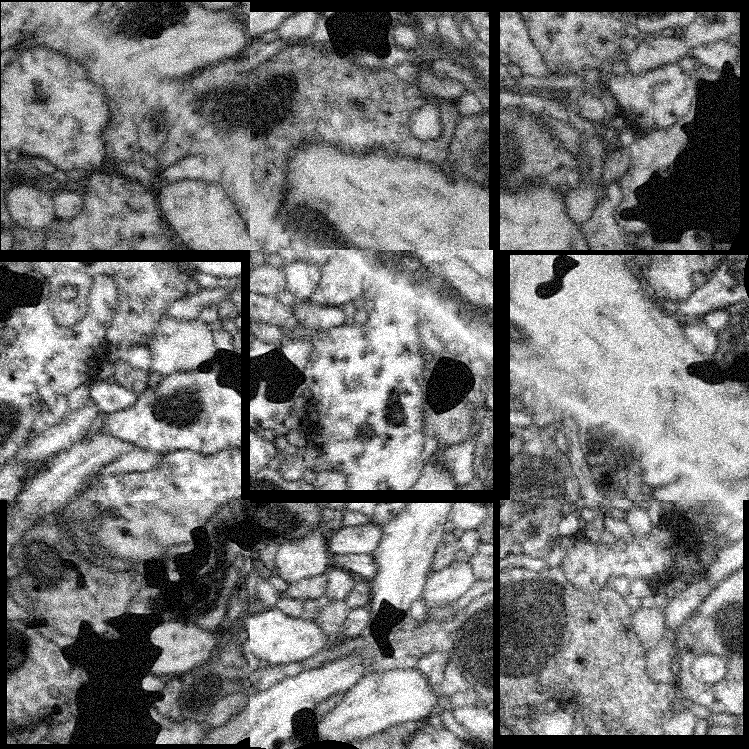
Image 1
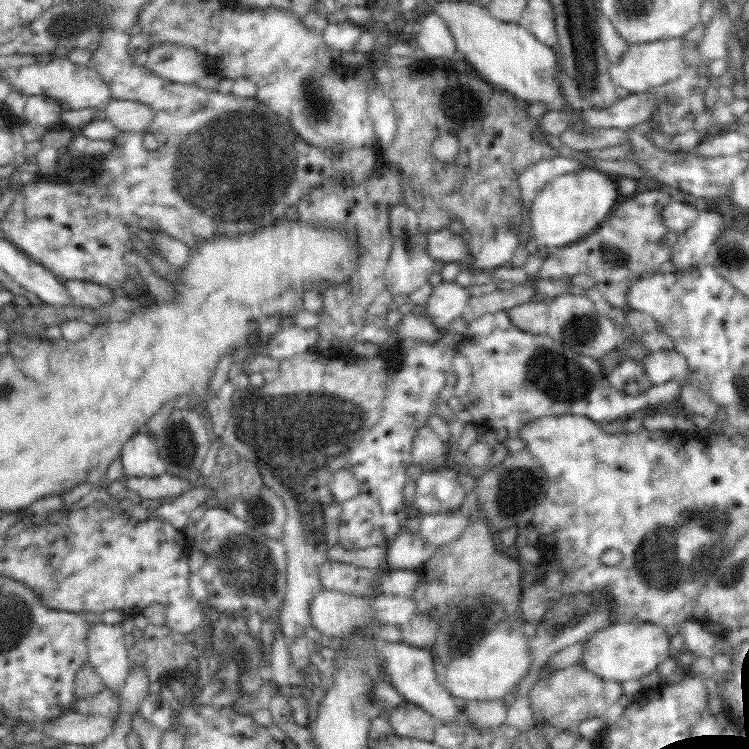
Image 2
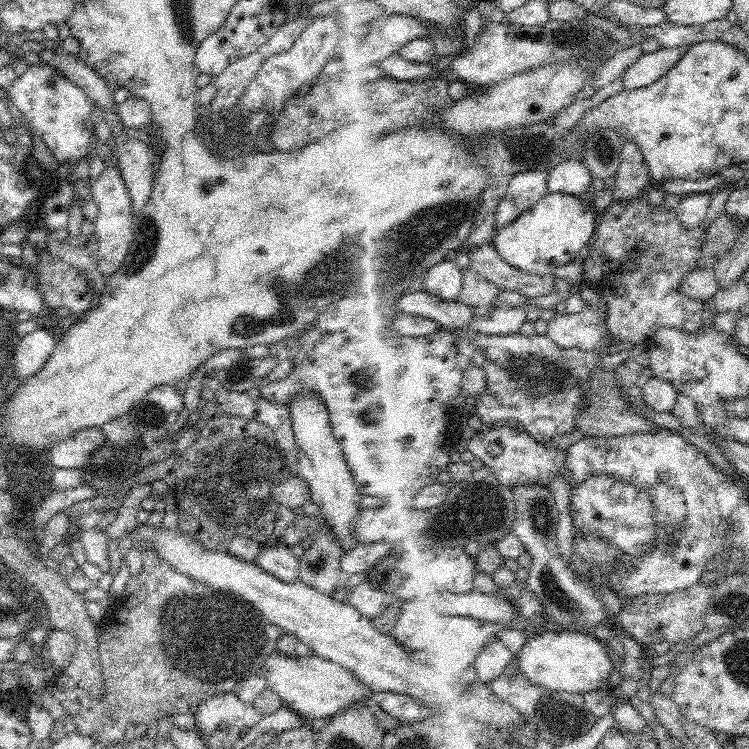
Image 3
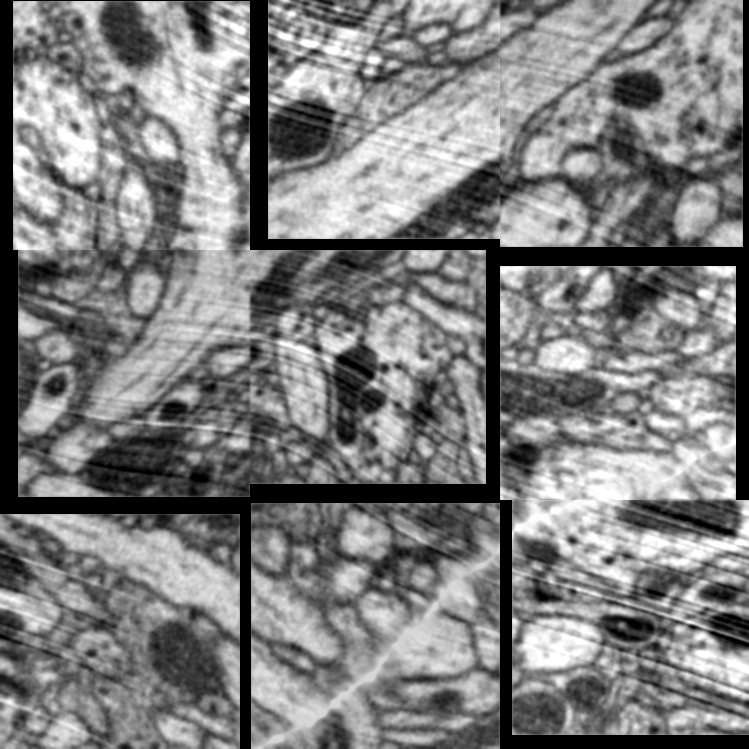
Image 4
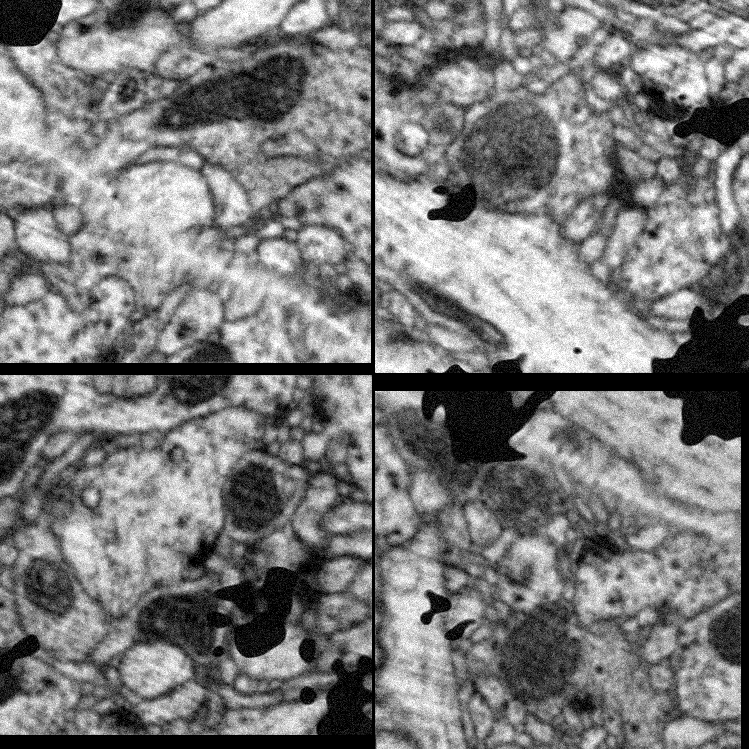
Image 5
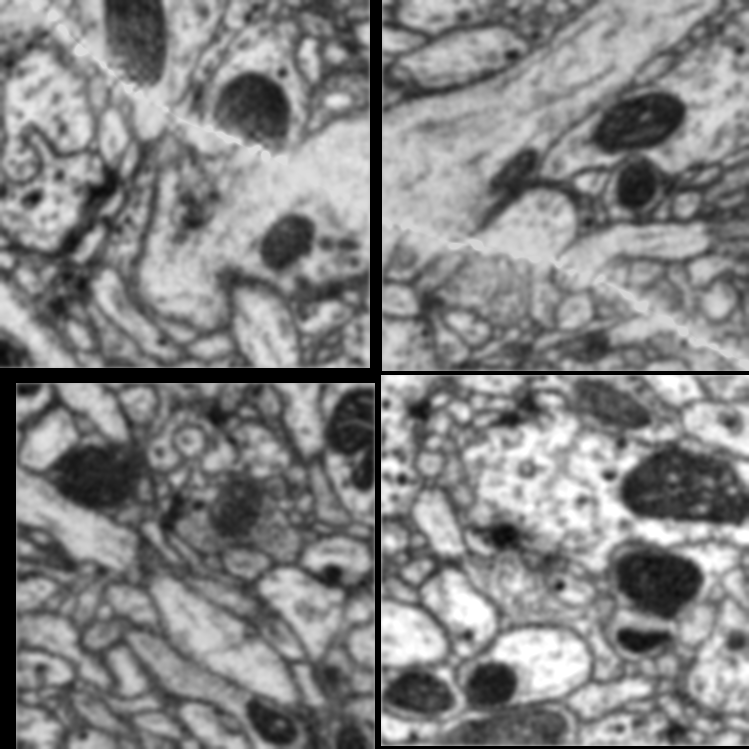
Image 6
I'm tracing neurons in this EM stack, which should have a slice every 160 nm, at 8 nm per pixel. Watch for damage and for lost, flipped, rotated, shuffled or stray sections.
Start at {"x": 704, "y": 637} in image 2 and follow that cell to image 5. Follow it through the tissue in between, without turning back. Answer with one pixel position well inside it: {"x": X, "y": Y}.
{"x": 194, "y": 614}

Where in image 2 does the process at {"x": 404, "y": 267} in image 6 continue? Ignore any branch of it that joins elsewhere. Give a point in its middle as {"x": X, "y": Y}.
{"x": 446, "y": 302}

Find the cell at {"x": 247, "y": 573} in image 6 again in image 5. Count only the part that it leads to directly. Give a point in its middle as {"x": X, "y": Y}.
{"x": 467, "y": 612}

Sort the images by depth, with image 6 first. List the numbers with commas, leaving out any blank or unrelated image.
6, 4, 3, 1, 5, 2

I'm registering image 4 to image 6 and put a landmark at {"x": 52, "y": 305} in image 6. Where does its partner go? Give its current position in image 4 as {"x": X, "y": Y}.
{"x": 97, "y": 345}

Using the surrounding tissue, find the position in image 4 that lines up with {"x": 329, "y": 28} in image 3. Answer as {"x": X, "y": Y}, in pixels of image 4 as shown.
{"x": 360, "y": 47}

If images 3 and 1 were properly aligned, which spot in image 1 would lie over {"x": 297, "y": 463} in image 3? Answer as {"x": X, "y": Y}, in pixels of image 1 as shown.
{"x": 466, "y": 464}

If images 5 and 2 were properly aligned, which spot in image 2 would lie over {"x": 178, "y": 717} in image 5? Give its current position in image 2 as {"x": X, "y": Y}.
{"x": 573, "y": 709}

